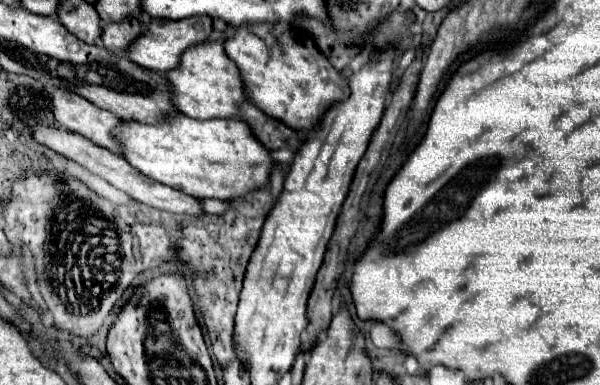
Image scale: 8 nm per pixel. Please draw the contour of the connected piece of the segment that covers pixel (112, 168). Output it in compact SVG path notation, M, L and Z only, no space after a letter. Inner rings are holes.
M35 124L35 126L29 126L27 128L29 134L39 142L43 144L45 148L85 166L89 172L101 176L103 180L107 180L111 186L123 190L125 194L129 194L131 198L147 204L147 206L153 206L153 208L159 208L159 210L167 210L167 212L175 212L175 214L189 214L189 216L199 216L203 214L199 202L183 192L177 192L175 188L169 188L161 182L155 182L155 180L149 180L147 176L141 176L141 172L137 172L131 164L127 164L127 160L91 140L87 140L85 136L77 134L77 132L71 132L71 130L65 130L65 128L59 128L59 126L51 126L51 124Z

